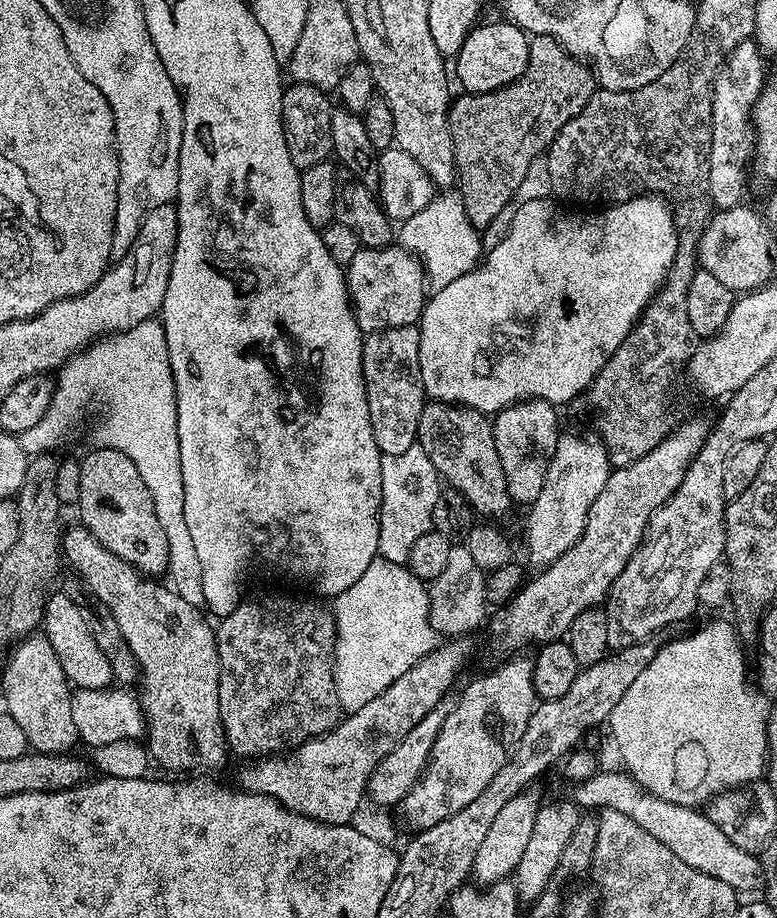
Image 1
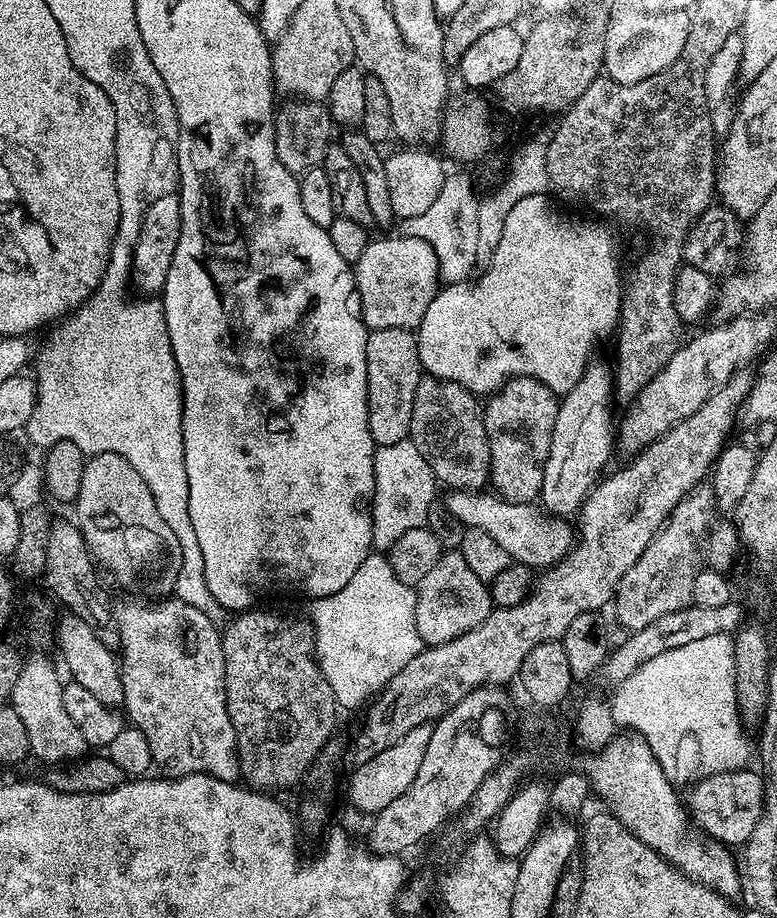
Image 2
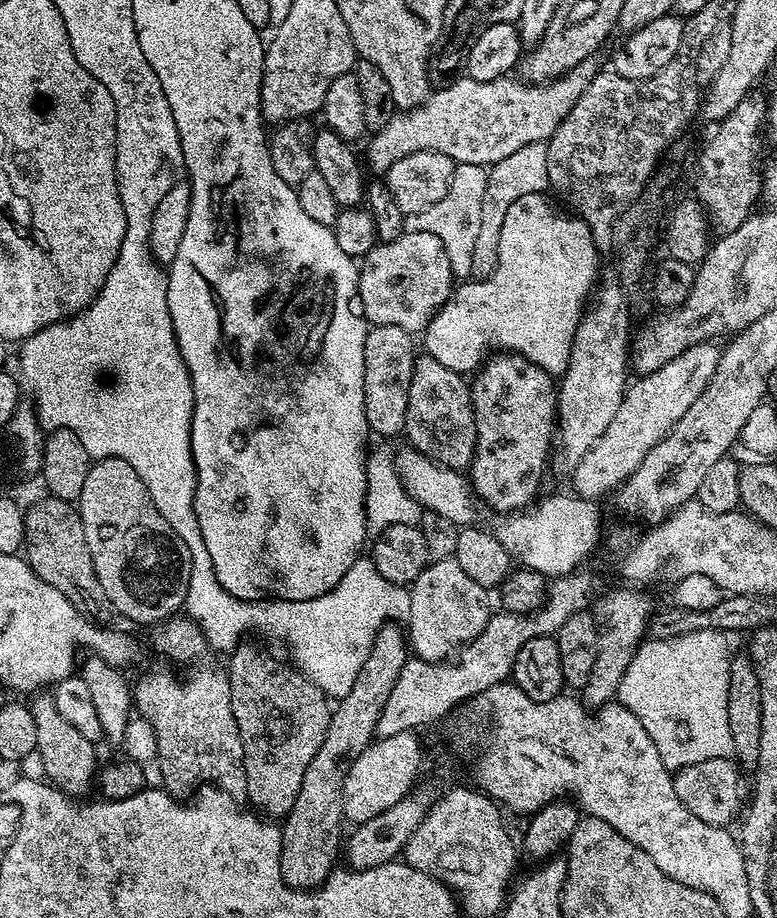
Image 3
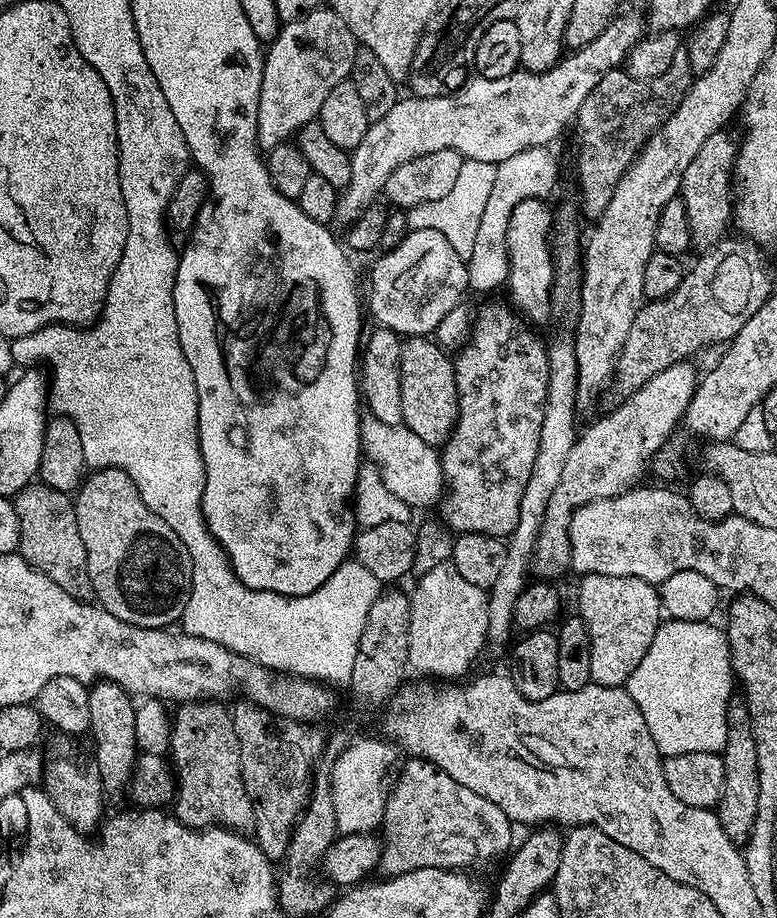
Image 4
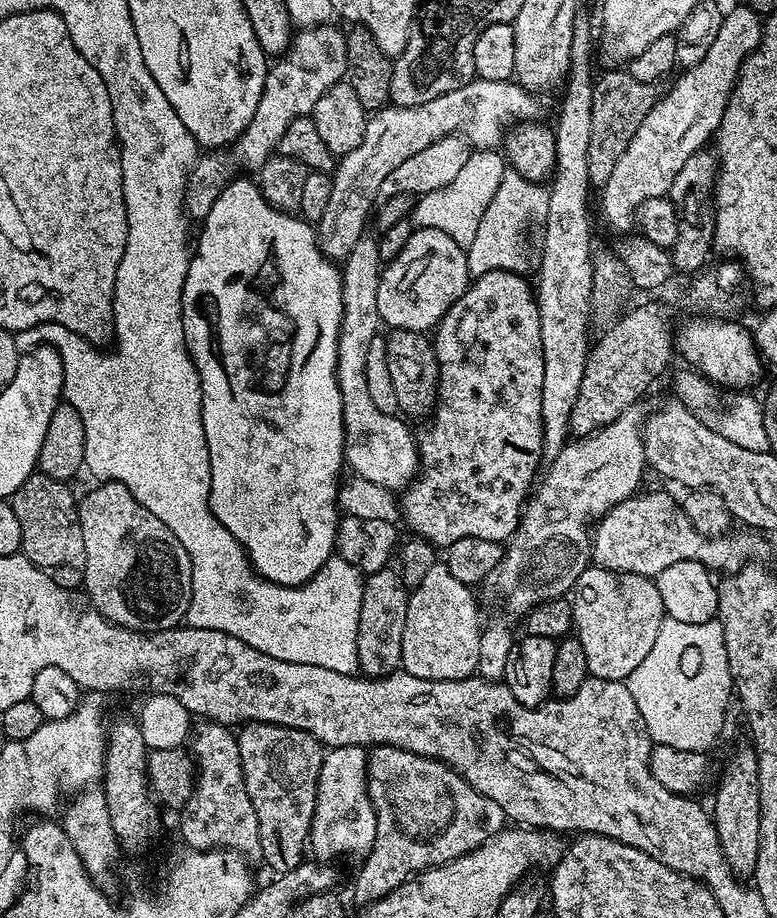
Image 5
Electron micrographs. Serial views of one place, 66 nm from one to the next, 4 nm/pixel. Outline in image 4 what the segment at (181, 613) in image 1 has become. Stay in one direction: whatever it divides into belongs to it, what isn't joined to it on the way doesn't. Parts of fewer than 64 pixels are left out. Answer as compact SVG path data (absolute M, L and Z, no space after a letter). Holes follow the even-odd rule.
M193 700L181 703L172 716L170 763L176 777L174 815L188 828L203 830L219 826L244 834L255 825L256 819L242 782L232 713L224 707L220 702Z

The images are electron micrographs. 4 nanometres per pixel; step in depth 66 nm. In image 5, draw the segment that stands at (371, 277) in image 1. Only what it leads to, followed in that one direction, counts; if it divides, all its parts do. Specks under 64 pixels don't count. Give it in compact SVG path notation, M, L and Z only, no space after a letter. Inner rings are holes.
M416 228L393 260L383 265L378 282L378 314L389 329L401 328L427 333L462 298L470 277L466 266L467 251L442 230Z

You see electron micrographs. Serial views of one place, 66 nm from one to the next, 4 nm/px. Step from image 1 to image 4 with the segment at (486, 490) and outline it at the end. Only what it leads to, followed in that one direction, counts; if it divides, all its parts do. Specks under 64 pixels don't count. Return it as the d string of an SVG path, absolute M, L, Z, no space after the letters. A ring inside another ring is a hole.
M405 336L400 341L400 377L402 378L402 423L422 442L433 446L443 445L452 434L456 425L458 410L458 394L456 393L456 367L451 355L447 356L445 349L435 339L428 336Z

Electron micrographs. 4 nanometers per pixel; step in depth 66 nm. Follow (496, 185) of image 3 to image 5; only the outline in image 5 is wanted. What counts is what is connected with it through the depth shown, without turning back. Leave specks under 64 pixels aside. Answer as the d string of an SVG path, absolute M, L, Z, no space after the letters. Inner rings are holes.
M511 170L505 171L502 182L498 182L494 199L490 201L490 206L486 206L486 214L482 214L482 222L478 222L474 242L470 242L466 250L469 277L490 274L490 270L520 272L523 269L524 231L531 220L539 221L547 213L548 194L549 189L543 183L527 180Z

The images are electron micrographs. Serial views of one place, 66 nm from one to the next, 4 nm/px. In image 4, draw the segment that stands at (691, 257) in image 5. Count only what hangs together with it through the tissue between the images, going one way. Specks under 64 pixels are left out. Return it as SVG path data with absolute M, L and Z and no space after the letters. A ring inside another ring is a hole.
M728 130L710 134L698 154L694 154L686 174L682 174L679 199L684 201L689 217L692 219L692 239L697 253L703 254L709 248L716 247L725 239L724 232L734 220L734 169L736 167L737 141L732 141Z

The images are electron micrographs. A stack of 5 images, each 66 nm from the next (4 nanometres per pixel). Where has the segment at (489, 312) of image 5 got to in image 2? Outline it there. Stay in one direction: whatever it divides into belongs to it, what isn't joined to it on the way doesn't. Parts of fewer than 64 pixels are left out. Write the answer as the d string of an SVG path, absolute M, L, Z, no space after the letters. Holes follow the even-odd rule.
M514 376L487 397L483 409L492 463L490 484L496 487L493 488L495 495L501 499L510 503L531 504L539 497L559 405L556 393L529 376Z

